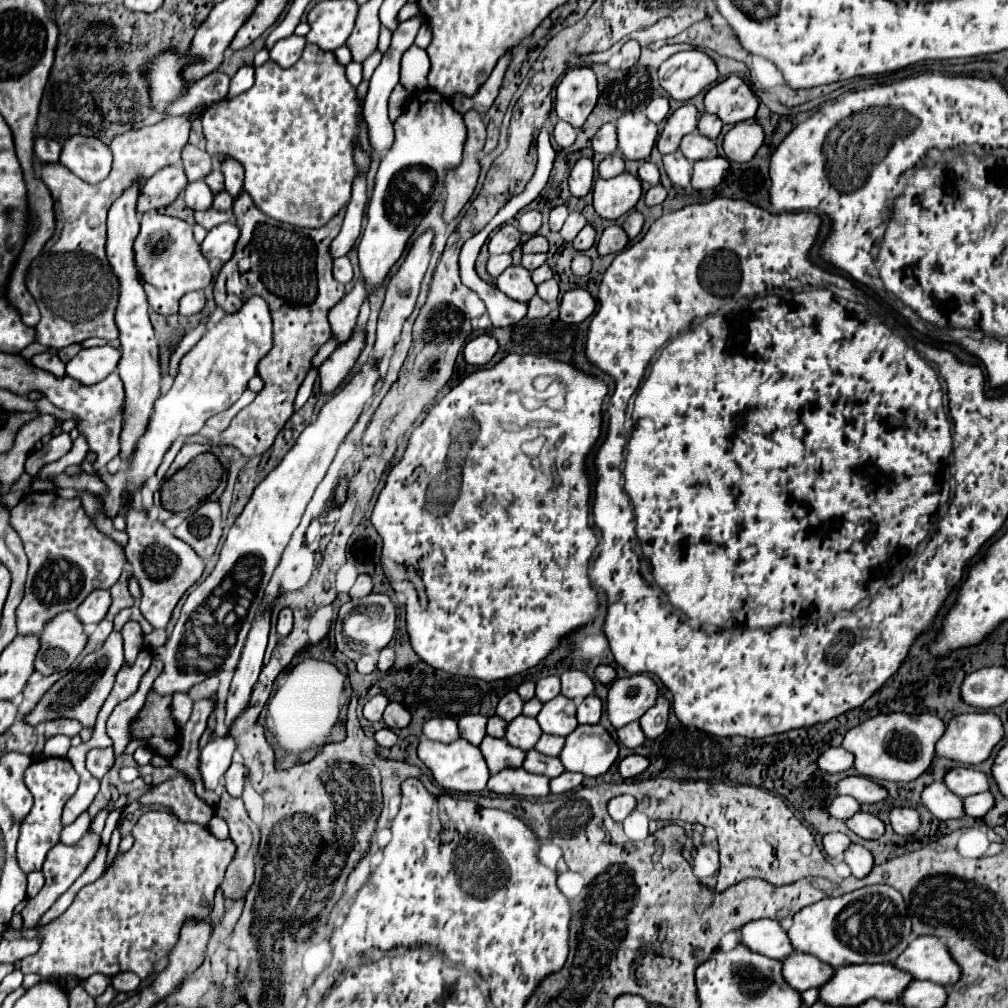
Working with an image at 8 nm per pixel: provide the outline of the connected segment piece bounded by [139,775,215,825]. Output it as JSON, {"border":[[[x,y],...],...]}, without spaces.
{"border":[[[183,775],[153,787],[151,791],[147,791],[145,795],[139,797],[139,803],[141,805],[153,805],[153,803],[167,805],[173,809],[173,813],[181,821],[193,821],[193,823],[201,823],[201,825],[207,825],[215,813],[209,805],[205,805],[195,795],[191,781]]]}

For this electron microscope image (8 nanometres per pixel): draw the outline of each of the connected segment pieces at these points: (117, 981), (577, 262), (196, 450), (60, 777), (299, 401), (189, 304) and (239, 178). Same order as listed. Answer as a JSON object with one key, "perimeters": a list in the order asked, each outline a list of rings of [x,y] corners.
{"perimeters":[[[[119,973],[115,977],[111,977],[111,987],[115,991],[133,991],[137,989],[137,983],[139,983],[139,977],[135,973]]],[[[579,253],[579,255],[573,259],[573,263],[571,263],[571,271],[573,271],[577,277],[587,275],[587,273],[591,271],[591,259],[589,259],[587,255]]],[[[193,443],[193,445],[183,445],[183,449],[179,451],[179,455],[175,457],[175,461],[173,461],[173,465],[171,465],[171,469],[167,471],[167,475],[165,475],[165,479],[169,479],[173,473],[177,473],[179,469],[183,469],[193,457],[197,457],[197,455],[201,455],[201,453],[205,453],[205,451],[211,451],[211,447],[207,445],[207,443]]],[[[39,759],[25,769],[25,787],[31,791],[35,799],[31,813],[23,821],[23,829],[17,845],[19,867],[25,873],[39,871],[43,867],[47,851],[59,843],[59,833],[63,829],[61,809],[67,803],[67,799],[73,797],[77,785],[79,785],[79,775],[75,773],[75,769],[71,769],[71,763],[67,759]]],[[[311,368],[301,384],[294,402],[294,412],[299,410],[312,394],[313,386],[318,377],[318,368]]],[[[197,289],[197,291],[191,291],[191,293],[185,293],[185,295],[183,295],[179,313],[181,313],[181,315],[195,315],[195,313],[199,313],[203,307],[205,307],[205,291],[203,291],[203,289]]],[[[221,161],[221,171],[225,175],[225,189],[233,199],[243,191],[243,167],[235,165],[235,161]]]]}

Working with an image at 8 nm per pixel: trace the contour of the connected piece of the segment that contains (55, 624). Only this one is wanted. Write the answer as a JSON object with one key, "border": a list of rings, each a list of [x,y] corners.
{"border":[[[63,611],[45,623],[39,635],[41,647],[35,655],[35,671],[51,675],[73,665],[87,643],[83,625],[73,611]]]}

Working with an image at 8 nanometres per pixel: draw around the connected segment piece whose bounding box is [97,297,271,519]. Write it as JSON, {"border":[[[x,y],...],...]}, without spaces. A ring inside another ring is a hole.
{"border":[[[251,297],[249,301],[245,301],[239,313],[225,315],[213,329],[209,329],[201,337],[201,341],[181,359],[179,375],[173,387],[155,403],[147,429],[137,441],[127,465],[115,475],[107,471],[101,475],[101,481],[107,485],[107,489],[103,493],[97,493],[97,497],[103,501],[103,509],[109,519],[115,519],[117,515],[125,513],[137,489],[155,475],[163,461],[163,455],[169,451],[169,447],[179,435],[191,437],[199,433],[211,415],[229,409],[241,397],[241,393],[247,389],[249,379],[257,373],[259,359],[269,349],[271,315],[267,303],[261,297]]]}

